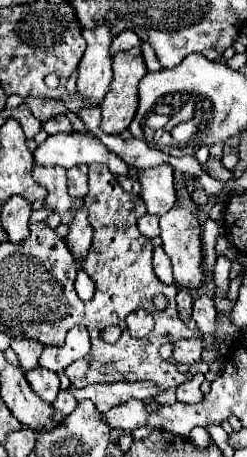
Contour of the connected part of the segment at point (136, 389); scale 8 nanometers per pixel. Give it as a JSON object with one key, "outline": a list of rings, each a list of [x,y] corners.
{"outline":[[[119,382],[119,384],[91,384],[87,388],[69,388],[77,396],[77,400],[89,398],[99,412],[107,412],[113,406],[119,406],[131,398],[149,402],[151,398],[159,396],[159,386],[155,382]]]}

